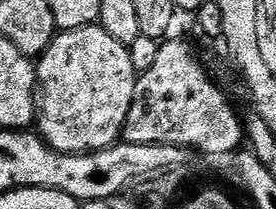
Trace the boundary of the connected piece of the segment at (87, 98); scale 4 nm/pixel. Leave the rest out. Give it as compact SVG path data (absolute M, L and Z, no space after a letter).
M95 24L84 28L76 28L75 30L63 30L55 34L52 44L36 62L36 86L40 91L40 97L36 102L37 133L53 150L58 150L61 154L92 154L95 150L103 150L113 146L122 138L122 129L128 120L128 108L132 108L132 96L137 83L138 75L134 73L132 68L132 56L129 49L124 44L112 40L112 36L108 36L108 32L104 32L101 26Z

